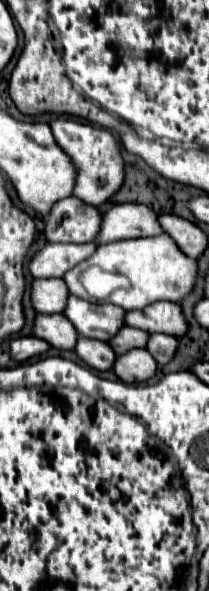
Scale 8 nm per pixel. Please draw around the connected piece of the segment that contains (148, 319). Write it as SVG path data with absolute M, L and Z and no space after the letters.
M155 302L153 306L147 306L145 310L133 310L127 312L125 324L133 328L147 330L151 334L169 334L175 338L185 336L189 330L189 322L183 314L183 308L173 302Z

